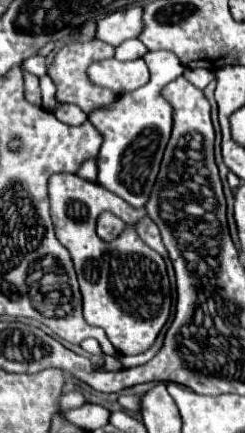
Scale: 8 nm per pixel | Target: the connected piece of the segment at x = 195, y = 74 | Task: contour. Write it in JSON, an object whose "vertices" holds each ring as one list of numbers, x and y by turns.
{"vertices":[[186,68,183,76,201,90,204,90,206,86,208,86,208,84,212,81,212,78,214,78,214,74,212,74,210,70,203,68]]}

